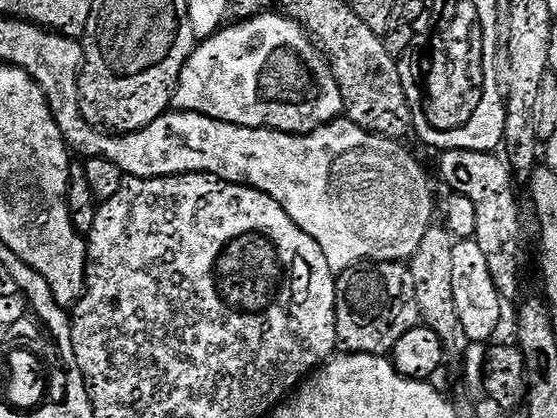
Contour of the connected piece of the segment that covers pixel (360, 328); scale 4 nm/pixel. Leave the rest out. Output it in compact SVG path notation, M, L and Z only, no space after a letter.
M403 261L393 263L372 262L354 272L347 283L347 292L341 295L341 306L337 311L339 343L342 350L356 355L379 355L390 352L401 334L395 328L403 319L407 306L416 302L415 279L408 264Z

